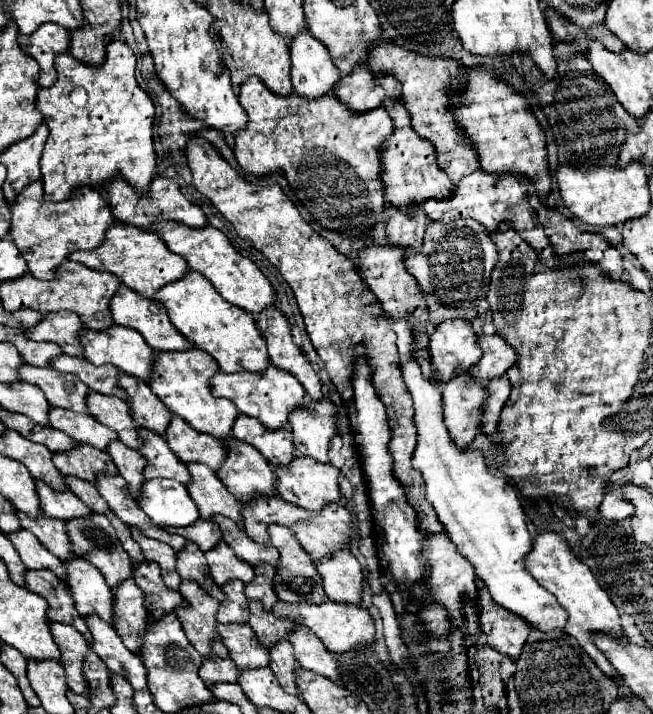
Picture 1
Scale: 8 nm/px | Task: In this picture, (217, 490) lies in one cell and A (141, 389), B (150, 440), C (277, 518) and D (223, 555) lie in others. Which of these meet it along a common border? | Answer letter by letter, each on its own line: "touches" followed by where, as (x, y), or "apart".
A: apart
B: touches (189, 474)
C: touches (242, 516)
D: apart

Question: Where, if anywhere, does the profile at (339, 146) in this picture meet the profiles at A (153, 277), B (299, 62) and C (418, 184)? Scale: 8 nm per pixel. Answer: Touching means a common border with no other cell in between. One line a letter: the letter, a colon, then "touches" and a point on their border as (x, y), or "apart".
A: apart
B: touches (311, 98)
C: touches (380, 152)

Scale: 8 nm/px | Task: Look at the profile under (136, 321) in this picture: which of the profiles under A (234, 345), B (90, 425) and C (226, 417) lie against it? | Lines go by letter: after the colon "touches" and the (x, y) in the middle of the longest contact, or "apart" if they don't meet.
A: touches (172, 324)
B: apart
C: touches (175, 350)

